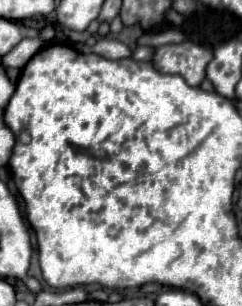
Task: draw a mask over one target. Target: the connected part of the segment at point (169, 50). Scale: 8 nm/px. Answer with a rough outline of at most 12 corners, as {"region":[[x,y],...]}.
{"region":[[192,41],[162,45],[152,67],[198,87],[212,49]]}

